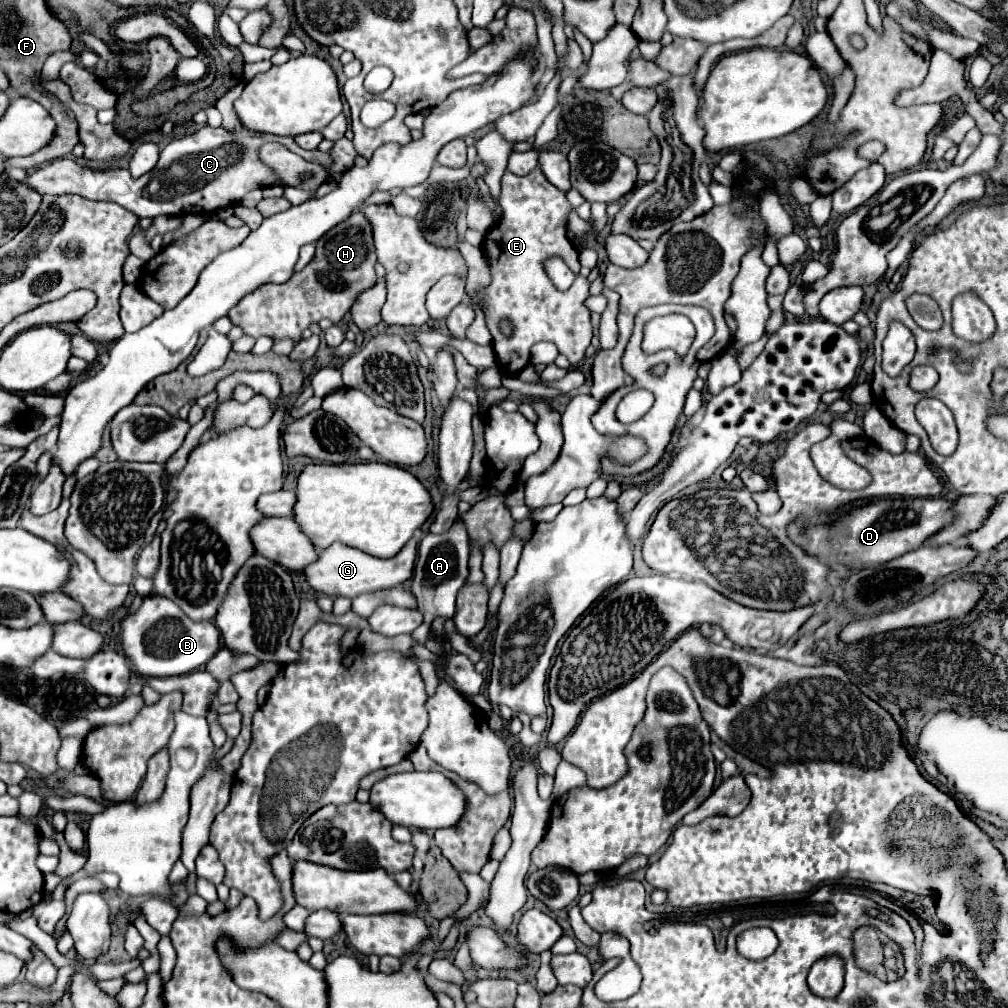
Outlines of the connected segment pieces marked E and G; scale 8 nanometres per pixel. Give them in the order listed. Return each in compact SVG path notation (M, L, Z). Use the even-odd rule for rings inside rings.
M539 168L527 176L515 176L509 170L501 180L501 198L505 210L497 224L485 234L483 254L489 262L491 282L477 292L481 308L485 312L485 324L493 336L493 350L499 360L499 368L515 376L529 364L529 350L533 344L547 340L565 354L571 364L583 358L585 348L591 344L591 324L589 310L583 306L589 296L589 284L579 276L579 252L567 238L567 212L571 204L565 194L555 188ZM551 256L563 258L563 262L573 270L575 282L567 292L555 290L553 282L545 272L545 260ZM509 318L515 326L511 342L505 342L497 330L497 322Z
M419 530L403 548L399 554L395 554L393 558L381 560L375 556L369 556L365 552L359 552L357 548L345 546L345 544L331 544L329 548L319 552L319 558L315 562L311 562L303 574L309 582L309 586L317 592L323 592L327 596L347 596L347 598L355 598L359 594L365 592L377 592L377 590L387 590L387 588L395 588L401 586L405 580L409 580L413 576L413 564L415 564L415 556L417 556L417 544L423 538L423 530Z

